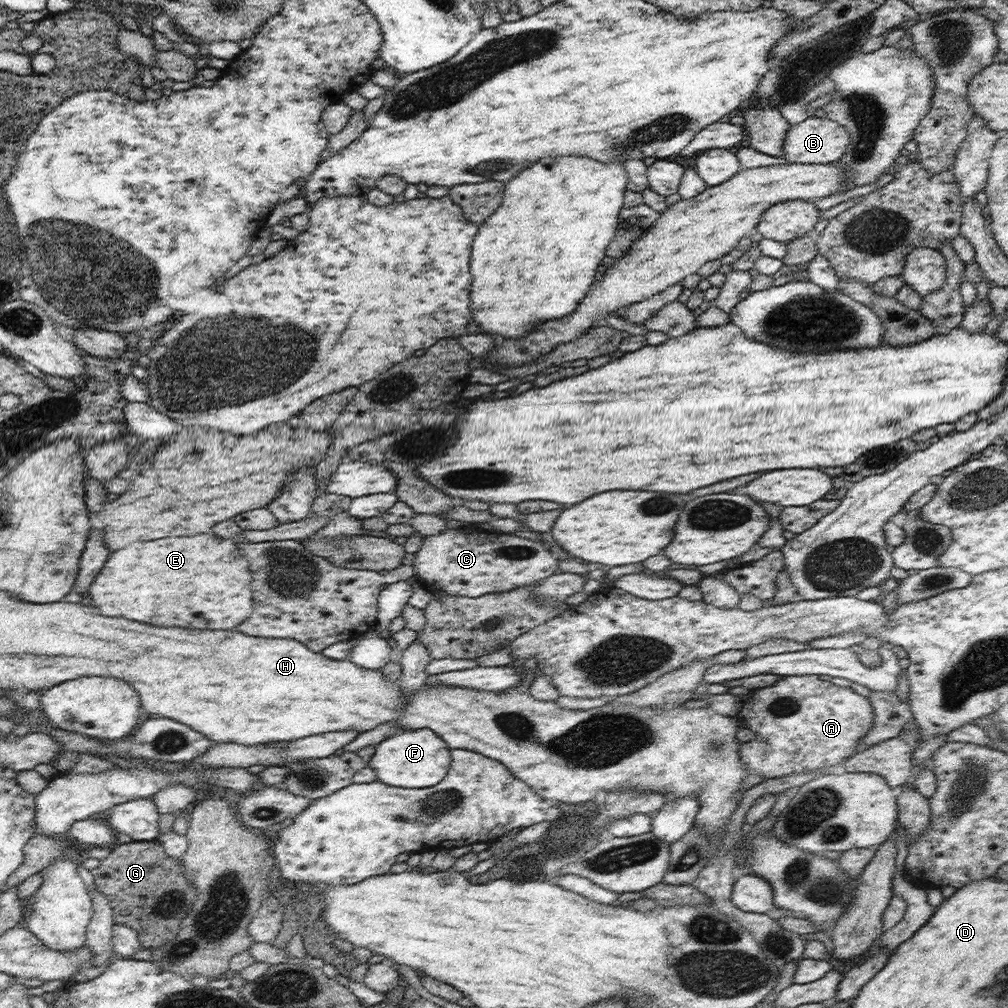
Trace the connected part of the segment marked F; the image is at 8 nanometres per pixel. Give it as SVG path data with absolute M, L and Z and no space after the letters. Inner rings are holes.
M404 730L375 748L370 760L378 781L404 789L427 789L436 786L450 770L450 748L432 730Z

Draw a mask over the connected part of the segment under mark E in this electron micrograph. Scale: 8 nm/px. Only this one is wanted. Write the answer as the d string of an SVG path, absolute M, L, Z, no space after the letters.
M196 534L192 538L164 538L130 544L110 554L102 572L97 574L87 592L93 599L92 604L96 604L100 608L100 614L104 616L124 616L128 620L138 620L156 626L182 626L200 630L234 629L254 612L249 564L236 544L232 539L220 540L214 534Z

